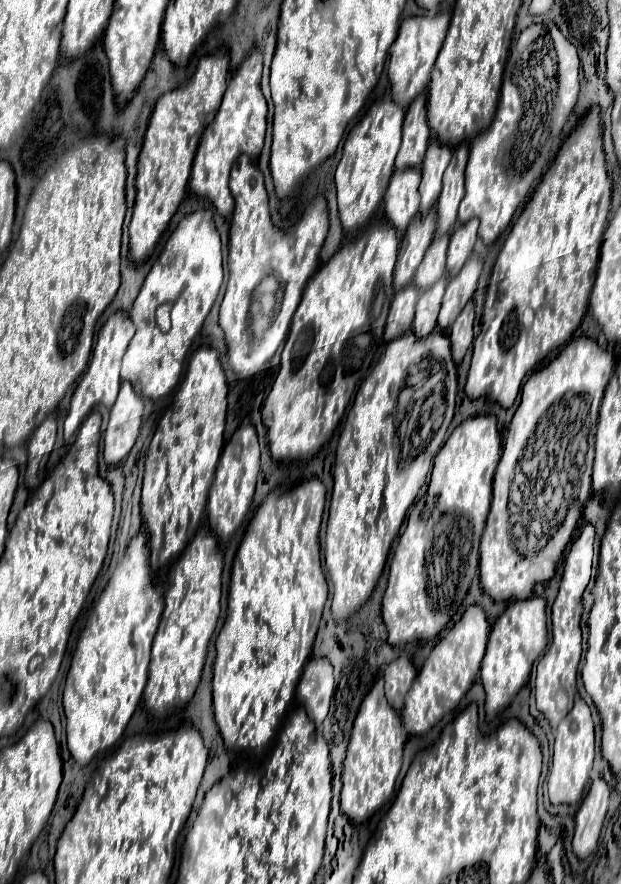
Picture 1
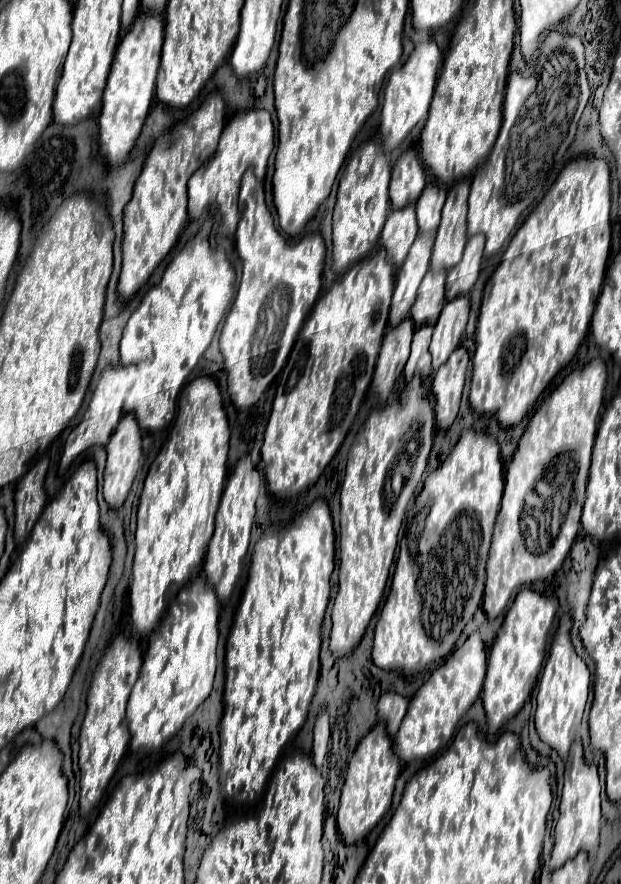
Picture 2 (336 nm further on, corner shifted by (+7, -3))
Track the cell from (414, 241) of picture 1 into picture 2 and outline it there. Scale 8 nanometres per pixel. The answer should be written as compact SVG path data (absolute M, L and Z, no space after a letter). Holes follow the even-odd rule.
M434 233L430 235L418 235L416 241L412 243L408 257L404 265L398 271L396 279L396 289L390 305L390 327L398 325L410 315L410 307L416 299L416 289L426 275L430 267L430 255L432 255L432 243L434 243Z

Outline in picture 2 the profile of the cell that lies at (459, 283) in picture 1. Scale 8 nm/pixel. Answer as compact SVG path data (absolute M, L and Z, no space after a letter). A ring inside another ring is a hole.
M460 295L444 305L434 325L434 335L430 343L434 371L448 359L452 349L460 343L468 323L468 311L470 311L470 301L466 295Z

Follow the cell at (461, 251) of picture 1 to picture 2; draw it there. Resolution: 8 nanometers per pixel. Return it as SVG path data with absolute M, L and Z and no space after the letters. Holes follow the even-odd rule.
M482 235L468 237L460 263L454 265L446 277L446 299L448 301L458 295L468 295L468 291L472 289L480 273L482 251L484 251L484 237Z

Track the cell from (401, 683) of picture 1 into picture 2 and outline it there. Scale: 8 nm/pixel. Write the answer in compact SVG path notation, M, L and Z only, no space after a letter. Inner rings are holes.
M384 693L378 701L378 721L382 721L388 729L388 735L394 737L398 727L400 727L400 721L406 713L406 707L408 707L408 699L398 695L398 693Z

